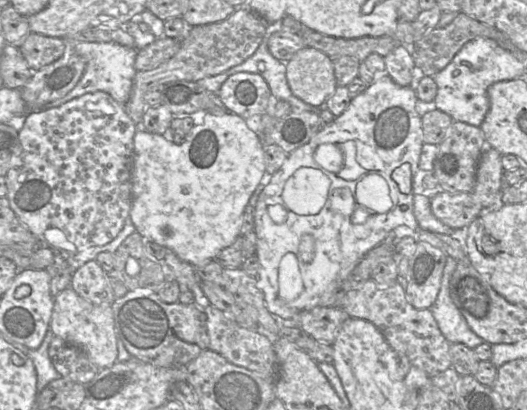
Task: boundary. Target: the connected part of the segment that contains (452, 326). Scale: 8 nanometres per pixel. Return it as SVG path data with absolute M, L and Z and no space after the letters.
M447 256L441 287L436 301L430 307L430 310L437 322L439 330L448 342L451 344L461 343L474 349L482 344L484 340L470 329L465 318L450 297L449 285L456 266L457 261Z

